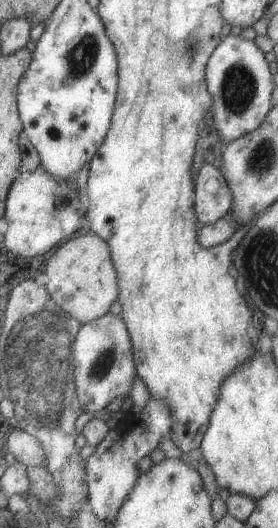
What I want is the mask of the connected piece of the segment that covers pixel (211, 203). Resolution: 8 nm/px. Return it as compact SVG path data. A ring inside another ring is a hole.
M203 164L193 186L193 208L199 225L215 222L231 210L232 195L220 168Z

